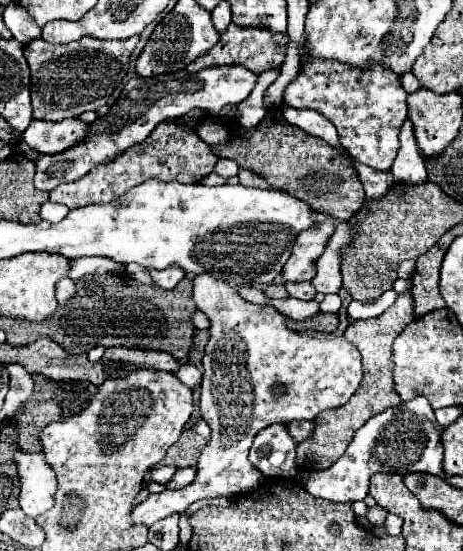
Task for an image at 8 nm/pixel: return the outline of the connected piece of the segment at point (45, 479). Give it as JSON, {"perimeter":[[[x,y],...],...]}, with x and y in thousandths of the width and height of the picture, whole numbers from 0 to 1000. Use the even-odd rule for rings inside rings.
{"perimeter":[[[37,817],[37,849],[45,864],[45,926],[58,936],[84,936],[114,918],[119,864],[97,842],[97,828]]]}

